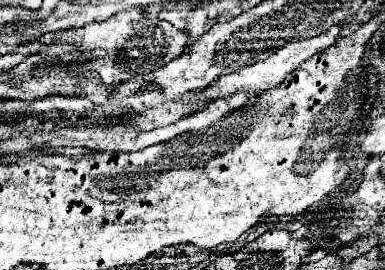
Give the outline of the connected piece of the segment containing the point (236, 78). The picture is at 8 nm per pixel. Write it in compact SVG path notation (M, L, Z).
M332 26L328 28L326 32L322 32L320 36L314 36L314 38L306 38L306 40L294 40L294 42L288 42L284 48L280 48L276 54L268 56L266 60L260 60L256 64L250 64L246 68L240 68L238 72L232 72L232 74L226 74L226 76L220 76L218 80L214 80L208 88L202 90L202 100L216 100L216 98L224 98L224 96L230 96L234 92L262 92L262 90L268 90L268 88L274 88L278 86L298 64L306 62L308 58L312 58L316 52L322 52L326 50L328 46L332 46L336 40L340 38L340 26Z

